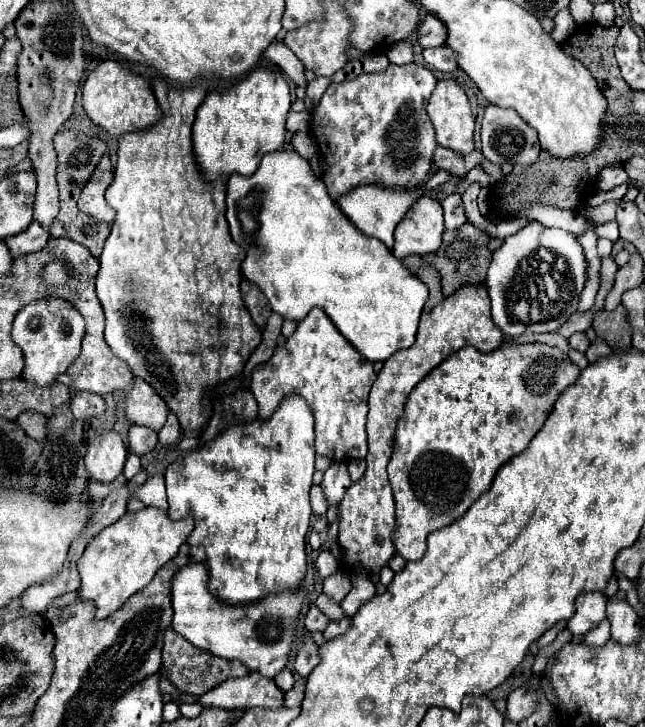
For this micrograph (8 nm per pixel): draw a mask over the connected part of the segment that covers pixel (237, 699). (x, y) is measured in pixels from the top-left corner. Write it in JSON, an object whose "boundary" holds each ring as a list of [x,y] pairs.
{"boundary":[[[249,671],[245,677],[229,679],[215,687],[213,691],[199,697],[203,707],[219,709],[251,709],[251,707],[271,707],[283,705],[283,691],[273,683],[273,679],[263,677],[257,671]]]}

